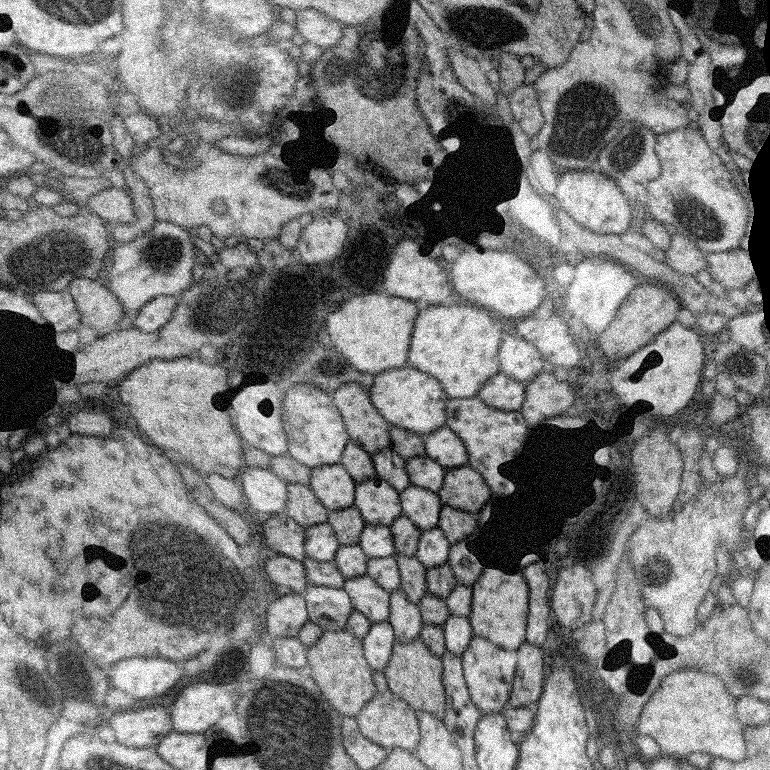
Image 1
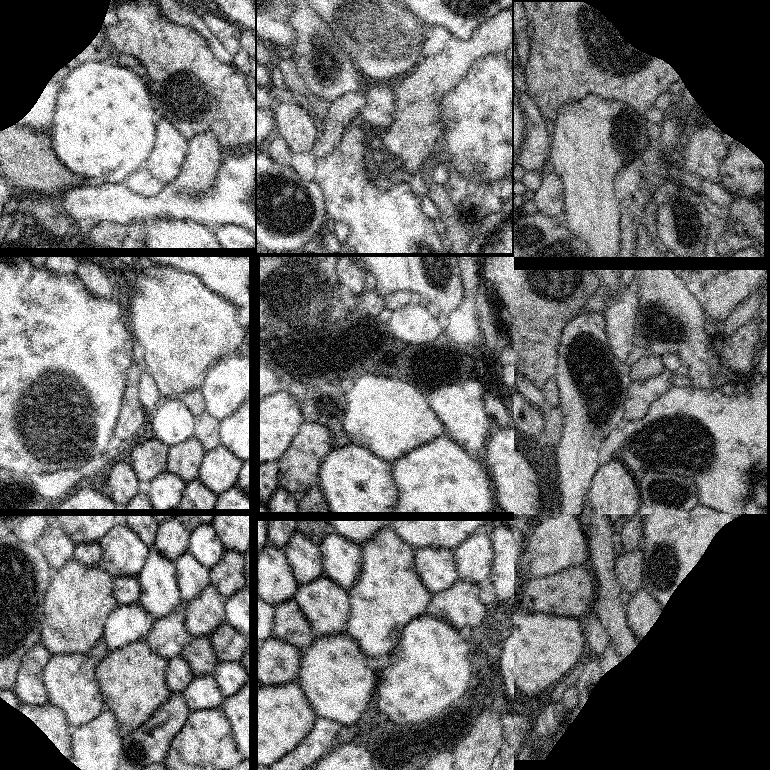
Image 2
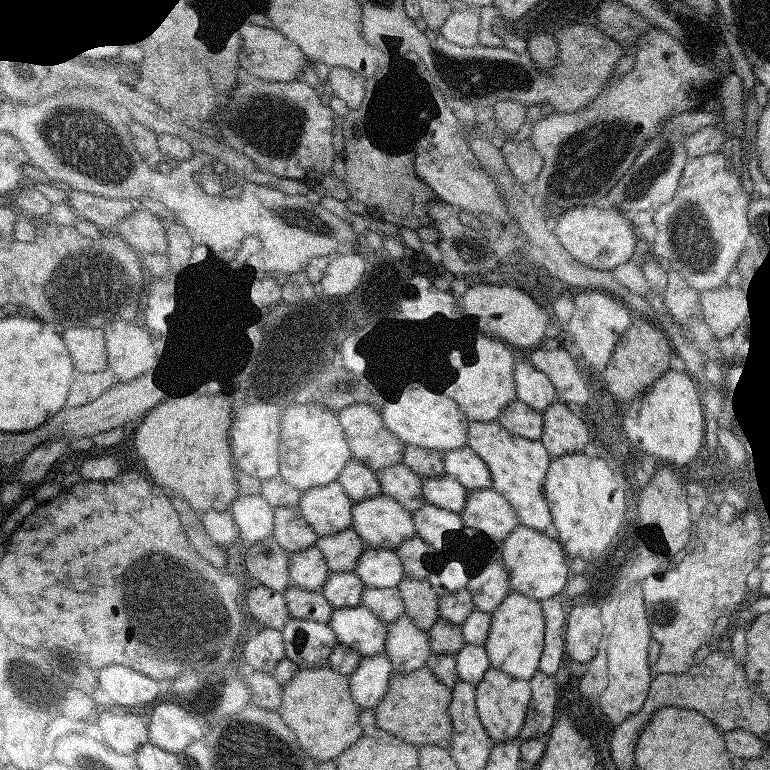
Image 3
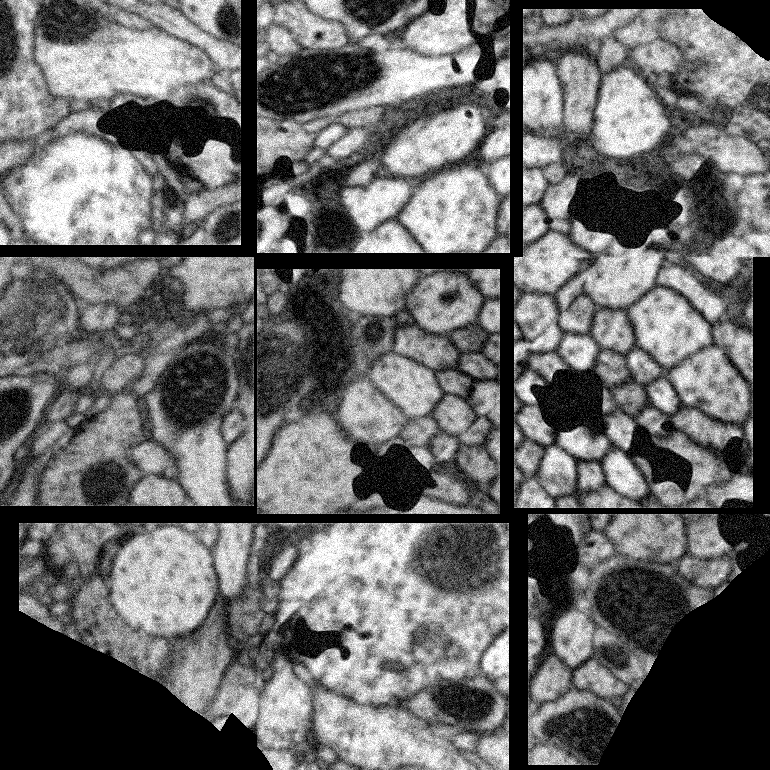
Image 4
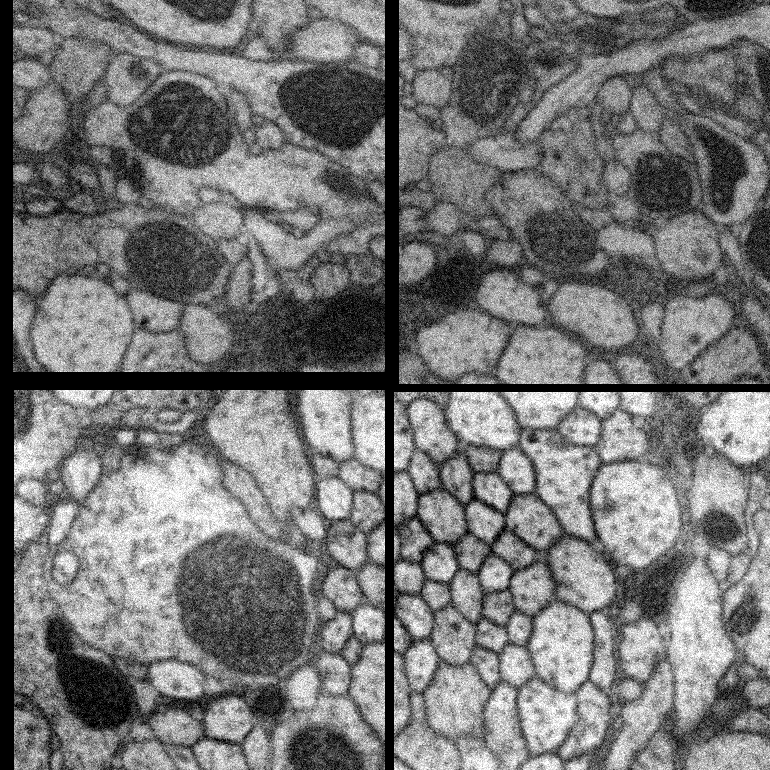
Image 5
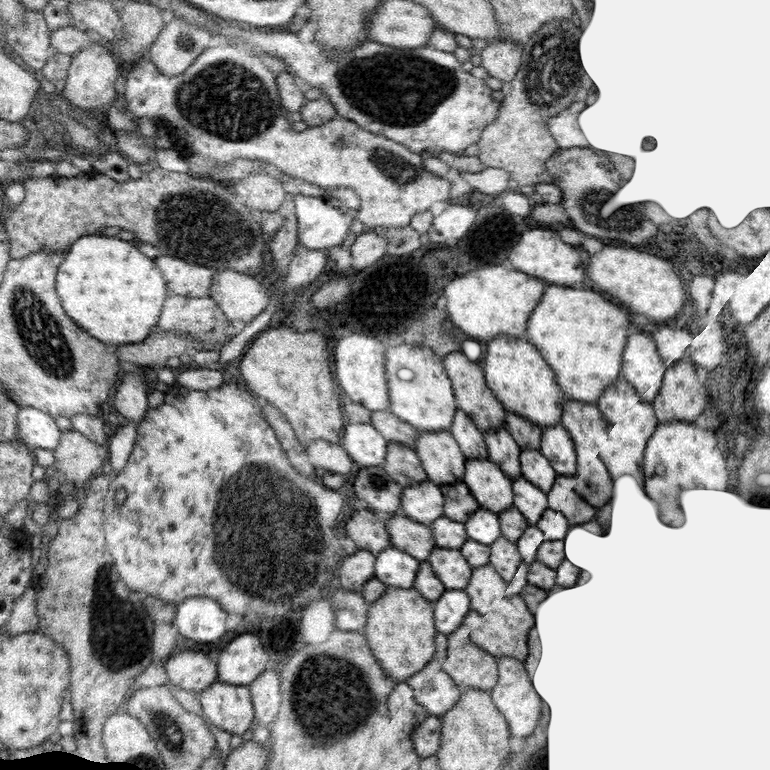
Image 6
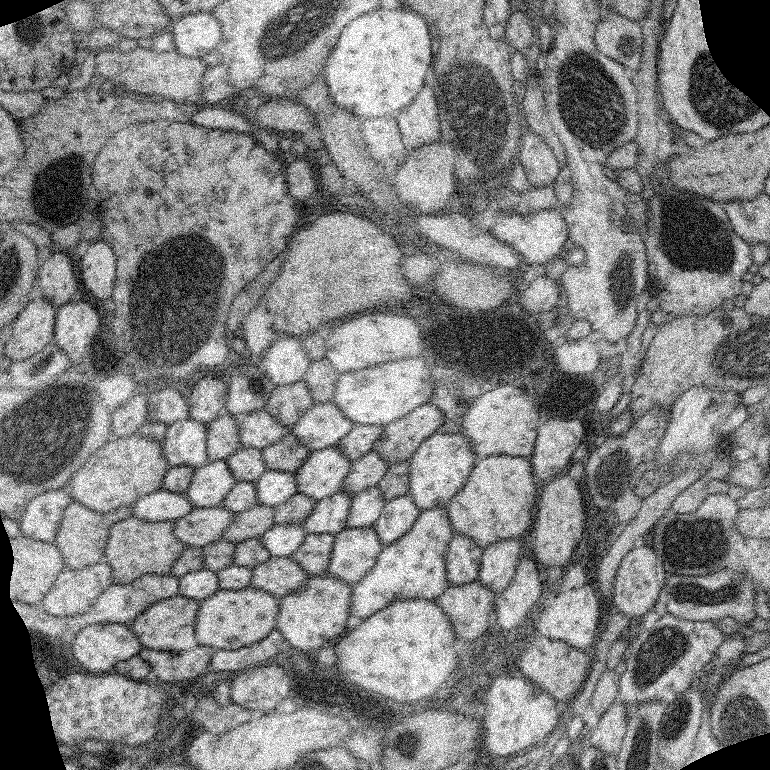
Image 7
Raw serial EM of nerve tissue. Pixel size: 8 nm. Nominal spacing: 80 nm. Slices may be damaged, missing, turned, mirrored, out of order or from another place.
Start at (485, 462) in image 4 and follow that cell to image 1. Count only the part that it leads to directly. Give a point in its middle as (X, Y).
(285, 534)

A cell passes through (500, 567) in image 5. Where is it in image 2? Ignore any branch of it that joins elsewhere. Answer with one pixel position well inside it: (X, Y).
(244, 615)

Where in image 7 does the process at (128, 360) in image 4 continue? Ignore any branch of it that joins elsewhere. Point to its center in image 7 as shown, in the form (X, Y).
(539, 164)

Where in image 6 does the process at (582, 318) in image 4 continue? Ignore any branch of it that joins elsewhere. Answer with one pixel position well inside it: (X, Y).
(577, 510)

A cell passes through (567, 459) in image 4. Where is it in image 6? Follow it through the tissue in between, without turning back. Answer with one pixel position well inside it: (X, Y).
(398, 569)

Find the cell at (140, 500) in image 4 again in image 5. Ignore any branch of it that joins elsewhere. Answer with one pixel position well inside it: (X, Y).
(155, 314)

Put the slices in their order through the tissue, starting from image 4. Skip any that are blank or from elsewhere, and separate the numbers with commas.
4, 2, 1, 3, 7, 6, 5

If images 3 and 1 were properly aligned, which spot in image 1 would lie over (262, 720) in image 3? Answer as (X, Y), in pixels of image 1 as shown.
(292, 678)

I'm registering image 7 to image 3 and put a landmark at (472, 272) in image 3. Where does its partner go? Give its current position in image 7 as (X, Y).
(591, 480)

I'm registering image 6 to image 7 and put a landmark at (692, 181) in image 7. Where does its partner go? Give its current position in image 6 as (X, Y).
(341, 53)

